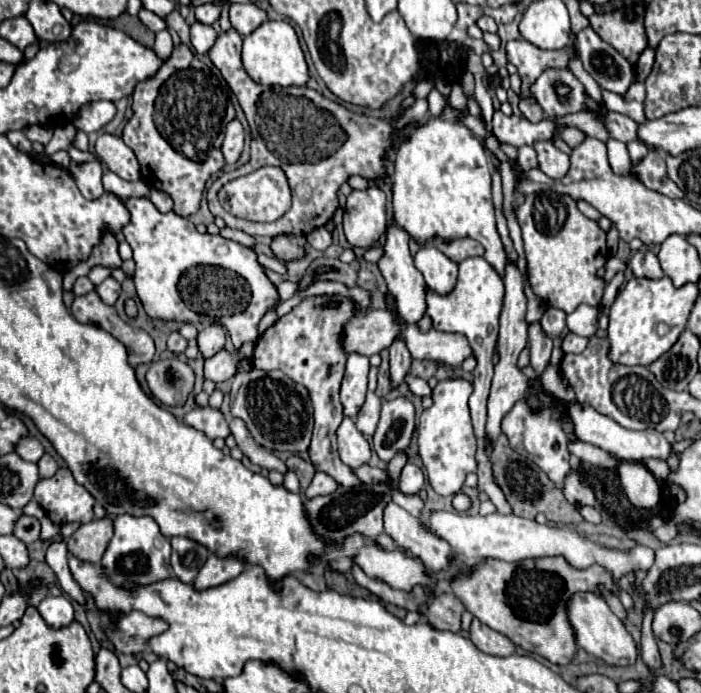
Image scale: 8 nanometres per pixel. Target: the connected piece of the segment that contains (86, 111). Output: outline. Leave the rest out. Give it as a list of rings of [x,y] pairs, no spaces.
[[[95,101],[81,107],[77,117],[73,119],[73,125],[79,131],[99,131],[103,125],[107,125],[115,117],[117,109],[111,101]]]

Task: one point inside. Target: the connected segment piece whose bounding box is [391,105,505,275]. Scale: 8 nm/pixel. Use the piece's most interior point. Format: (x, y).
(441, 182)

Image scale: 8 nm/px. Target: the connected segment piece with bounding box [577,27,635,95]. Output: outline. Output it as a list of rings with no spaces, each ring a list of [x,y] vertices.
[[[591,27],[577,35],[577,51],[585,71],[601,89],[623,95],[623,91],[627,91],[627,87],[635,81],[633,65],[627,63],[627,59],[623,59],[623,55],[619,55],[609,43],[601,41]]]

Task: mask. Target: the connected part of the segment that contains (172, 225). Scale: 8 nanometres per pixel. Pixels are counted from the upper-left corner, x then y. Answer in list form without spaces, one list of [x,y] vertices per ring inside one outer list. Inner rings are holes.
[[[129,197],[123,201],[127,207],[131,219],[127,227],[123,227],[123,235],[127,243],[133,249],[133,261],[135,261],[135,287],[137,295],[147,311],[149,317],[163,319],[163,321],[181,321],[181,323],[221,323],[227,327],[233,345],[239,349],[247,341],[257,339],[257,323],[265,315],[267,309],[271,309],[277,303],[277,289],[267,279],[263,267],[257,263],[257,255],[253,249],[243,247],[235,241],[223,239],[221,235],[209,235],[199,233],[195,225],[175,215],[175,211],[161,213],[149,197]]]

